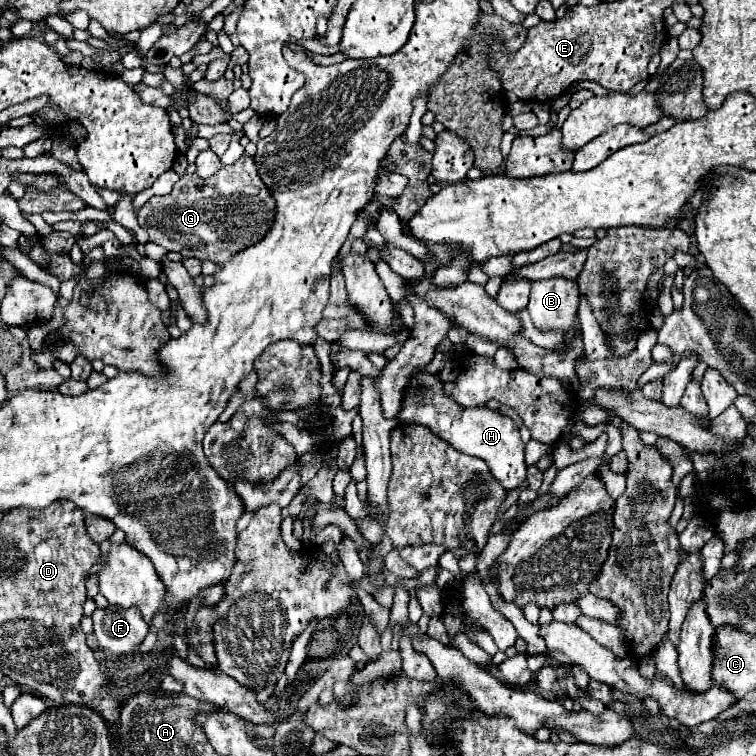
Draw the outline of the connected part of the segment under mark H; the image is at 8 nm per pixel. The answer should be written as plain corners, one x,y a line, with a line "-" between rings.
425,370
417,372
411,378
409,390
405,392
405,404
401,414
397,416
401,422
411,422
411,424
421,424
433,430
439,438
449,442
455,450
467,454
467,456
477,456
487,462
491,476
501,482
501,486
509,492
519,488
525,482
527,476
527,464
523,458
525,444
519,436
519,428
515,422
497,410
489,410
485,406
481,408
469,408
461,410
445,392
443,392
443,382
427,374

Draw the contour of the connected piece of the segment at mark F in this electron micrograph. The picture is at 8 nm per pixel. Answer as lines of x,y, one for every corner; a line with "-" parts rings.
107,606
103,610
97,608
91,618
99,646
113,654
135,652
149,632
149,624
135,606

